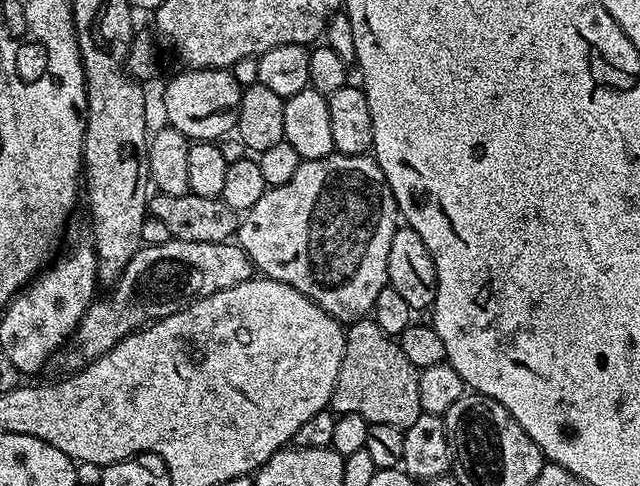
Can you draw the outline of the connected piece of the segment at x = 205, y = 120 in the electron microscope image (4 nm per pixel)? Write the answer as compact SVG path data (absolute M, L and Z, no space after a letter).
M193 67L180 72L164 87L164 115L167 126L180 131L190 141L220 141L231 136L236 129L240 108L241 86L231 70L223 67Z

